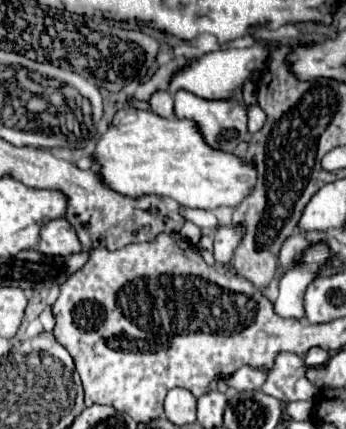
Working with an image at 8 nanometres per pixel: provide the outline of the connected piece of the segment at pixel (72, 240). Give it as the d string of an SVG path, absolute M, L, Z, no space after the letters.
M51 219L41 229L39 251L45 255L73 255L81 251L81 243L67 219Z

